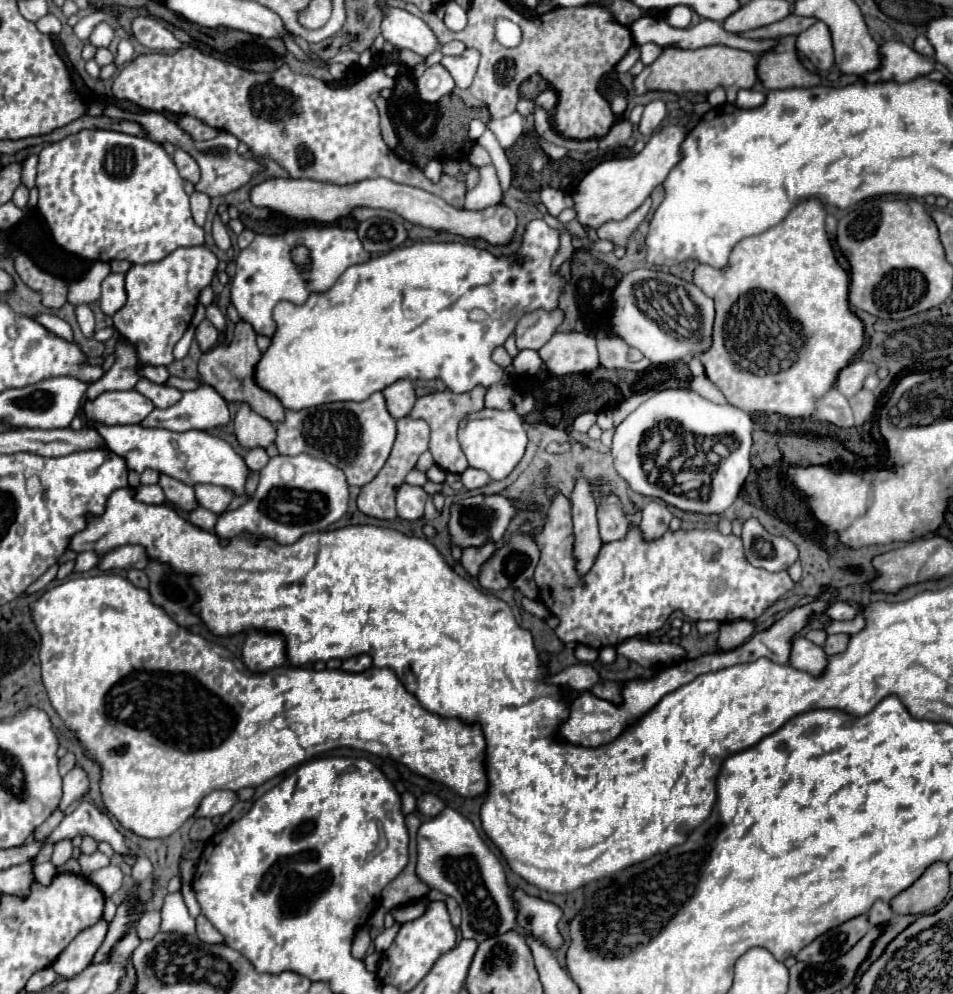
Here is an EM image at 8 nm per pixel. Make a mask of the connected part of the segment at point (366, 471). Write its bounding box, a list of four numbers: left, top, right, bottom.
[275,393,395,487]

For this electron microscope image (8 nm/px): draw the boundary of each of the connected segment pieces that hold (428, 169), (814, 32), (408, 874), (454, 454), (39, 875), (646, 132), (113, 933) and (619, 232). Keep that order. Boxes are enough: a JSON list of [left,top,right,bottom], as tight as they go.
[[423,159,443,181],[797,21,833,71],[383,813,431,911],[409,387,485,473],[35,861,55,885],[639,101,667,137],[93,901,125,961],[597,199,651,245]]

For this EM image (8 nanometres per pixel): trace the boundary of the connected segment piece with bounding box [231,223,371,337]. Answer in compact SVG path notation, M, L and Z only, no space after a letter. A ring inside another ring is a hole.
M311 223L303 229L291 229L281 235L255 235L253 243L237 257L237 275L231 285L231 303L239 311L239 317L255 329L255 333L273 337L277 329L273 321L273 307L279 301L301 305L307 301L309 293L329 291L347 267L365 263L369 259L371 255L363 249L355 229L343 229L335 223ZM299 243L311 251L313 265L307 273L299 273L297 265L291 261L291 249Z

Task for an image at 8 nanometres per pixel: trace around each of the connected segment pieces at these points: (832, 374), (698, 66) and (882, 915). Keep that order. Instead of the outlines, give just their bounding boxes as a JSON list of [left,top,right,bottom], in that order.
[[693,199,865,419],[633,45,757,95],[869,901,893,925]]

